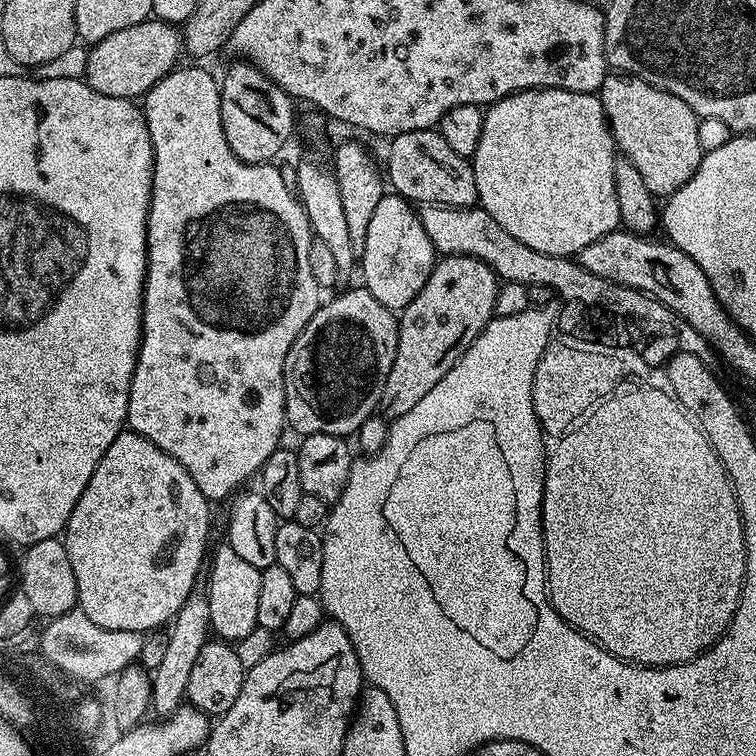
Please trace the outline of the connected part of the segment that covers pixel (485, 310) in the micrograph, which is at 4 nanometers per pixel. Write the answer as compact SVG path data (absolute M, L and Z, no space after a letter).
M445 256L437 259L426 286L399 313L398 350L394 354L394 366L386 374L386 386L378 409L388 422L398 419L410 410L442 378L446 370L466 354L470 342L482 334L482 330L494 319L496 295L501 281L478 258L469 256Z

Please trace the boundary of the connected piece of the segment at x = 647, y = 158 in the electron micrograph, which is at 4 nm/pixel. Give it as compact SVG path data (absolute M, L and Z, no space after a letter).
M631 74L605 76L598 95L604 107L604 114L608 117L608 127L617 149L626 159L634 162L634 166L638 166L638 174L642 174L646 190L650 190L657 198L667 198L682 186L686 186L686 182L690 182L690 178L698 170L704 151L698 142L700 120L696 112L690 110L686 102L682 102L682 98L670 94L665 88L655 88L653 84Z

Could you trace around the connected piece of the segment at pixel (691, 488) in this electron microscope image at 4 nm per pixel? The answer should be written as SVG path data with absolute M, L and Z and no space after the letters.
M663 387L626 388L613 392L611 398L602 402L598 410L594 410L594 414L587 416L565 436L559 437L555 441L556 449L547 453L540 524L544 527L544 570L548 601L569 626L605 648L610 655L626 660L629 664L669 668L675 664L690 662L695 656L707 652L723 638L724 631L732 625L744 589L748 553L744 549L744 523L728 471L722 466L718 454L710 446L696 421L677 402L675 395Z

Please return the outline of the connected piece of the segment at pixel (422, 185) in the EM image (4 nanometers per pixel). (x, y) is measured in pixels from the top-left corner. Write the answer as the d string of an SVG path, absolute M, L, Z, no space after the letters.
M431 128L391 137L386 180L395 195L417 205L441 204L451 208L470 208L477 203L474 170L465 157L454 154L446 138Z

